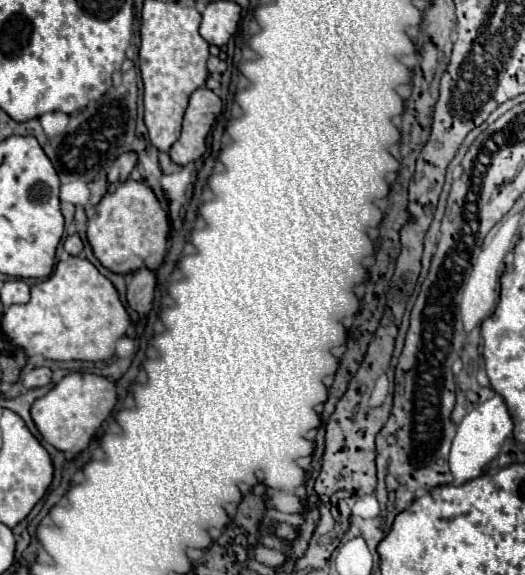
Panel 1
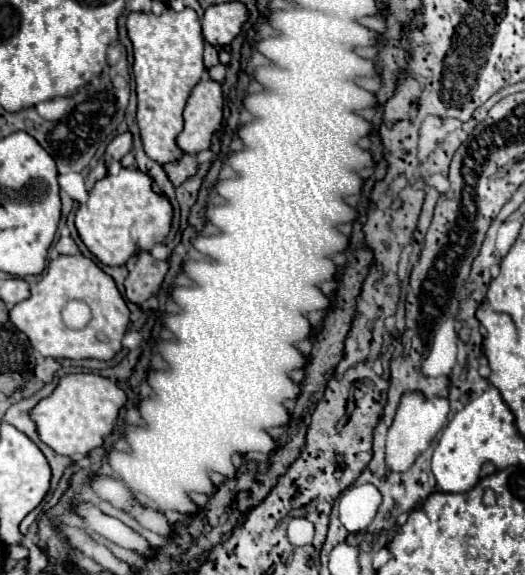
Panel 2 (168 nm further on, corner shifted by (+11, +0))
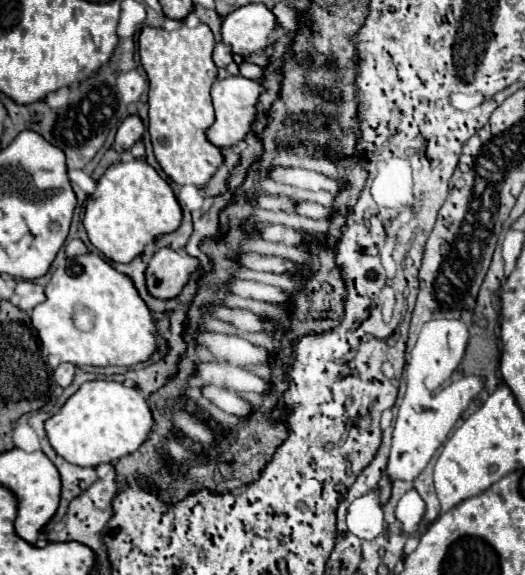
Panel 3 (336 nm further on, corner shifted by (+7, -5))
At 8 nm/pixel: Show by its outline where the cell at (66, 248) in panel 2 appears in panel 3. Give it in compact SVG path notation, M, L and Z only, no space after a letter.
M70 240L68 244L66 244L66 256L68 258L74 258L74 256L80 256L80 254L86 254L88 252L88 248L86 248L86 244L82 242L82 240Z

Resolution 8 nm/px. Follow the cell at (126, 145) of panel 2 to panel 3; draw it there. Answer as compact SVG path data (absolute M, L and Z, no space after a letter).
M138 114L128 116L128 118L120 124L120 128L118 128L118 132L116 132L114 150L116 150L116 152L122 152L122 150L132 148L132 144L134 144L136 140L140 140L142 134L144 134L144 122L142 122L142 118L140 118Z

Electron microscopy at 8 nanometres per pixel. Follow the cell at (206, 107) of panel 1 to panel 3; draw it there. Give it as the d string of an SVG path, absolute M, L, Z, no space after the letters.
M228 76L224 80L216 80L212 86L216 122L208 130L208 140L220 148L230 148L240 140L244 140L256 122L256 104L262 92L264 86L258 80L248 80L244 76Z

